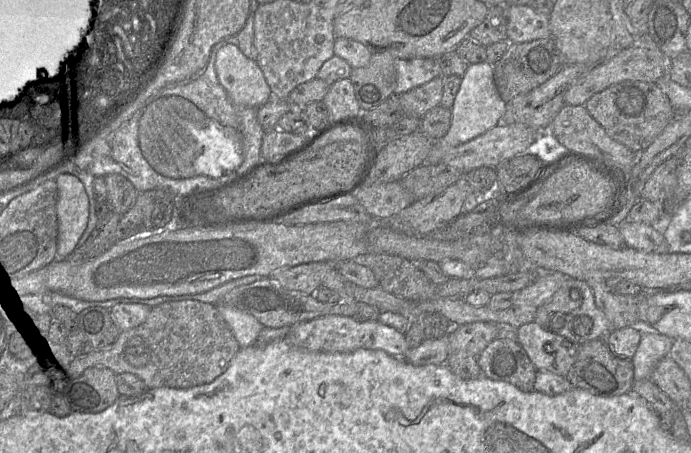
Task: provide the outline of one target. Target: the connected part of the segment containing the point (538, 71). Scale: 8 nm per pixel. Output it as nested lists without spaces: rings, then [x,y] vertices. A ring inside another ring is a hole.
[[[552,36],[530,42],[510,43],[505,54],[492,64],[493,80],[506,103],[525,95],[549,80],[562,67],[562,56]]]

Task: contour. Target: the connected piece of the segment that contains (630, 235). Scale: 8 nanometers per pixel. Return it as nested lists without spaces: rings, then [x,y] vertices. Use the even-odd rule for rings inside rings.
[[[622,221],[618,224],[625,245],[642,252],[671,253],[663,234],[652,225]]]

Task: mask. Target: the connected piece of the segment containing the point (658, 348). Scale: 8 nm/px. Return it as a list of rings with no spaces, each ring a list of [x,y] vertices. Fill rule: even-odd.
[[[642,333],[638,349],[631,359],[635,381],[650,380],[661,358],[669,356],[672,338],[660,333]]]

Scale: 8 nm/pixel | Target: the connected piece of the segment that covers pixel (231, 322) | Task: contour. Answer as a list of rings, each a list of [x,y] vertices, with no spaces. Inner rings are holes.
[[[218,304],[216,308],[228,324],[240,348],[257,343],[264,326],[253,315],[225,304]]]

